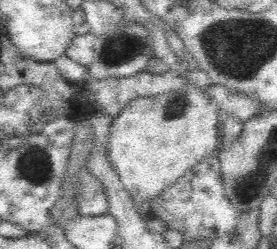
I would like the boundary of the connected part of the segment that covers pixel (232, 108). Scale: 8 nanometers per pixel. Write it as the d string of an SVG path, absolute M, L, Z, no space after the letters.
M222 84L210 85L206 87L206 91L220 107L220 112L218 112L220 123L228 115L236 116L244 123L260 114L260 103L258 100L252 99L250 95L244 95L244 93L234 91L234 89Z

